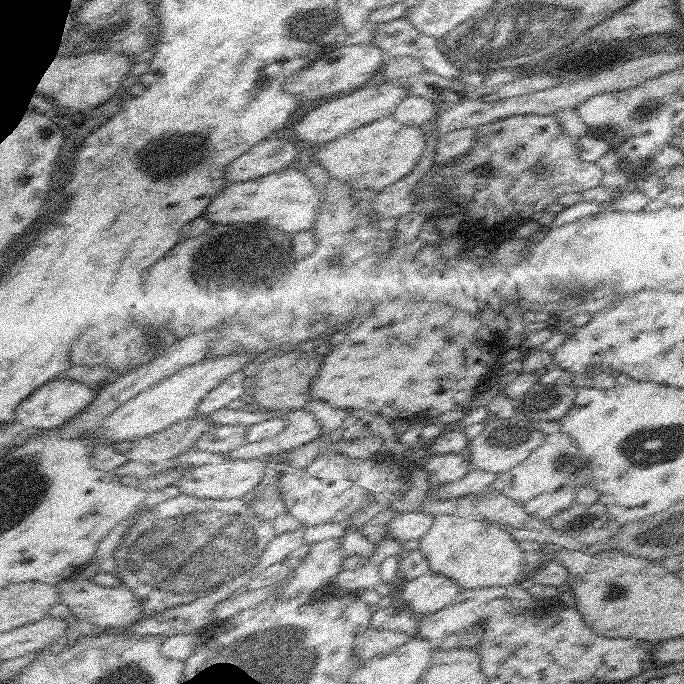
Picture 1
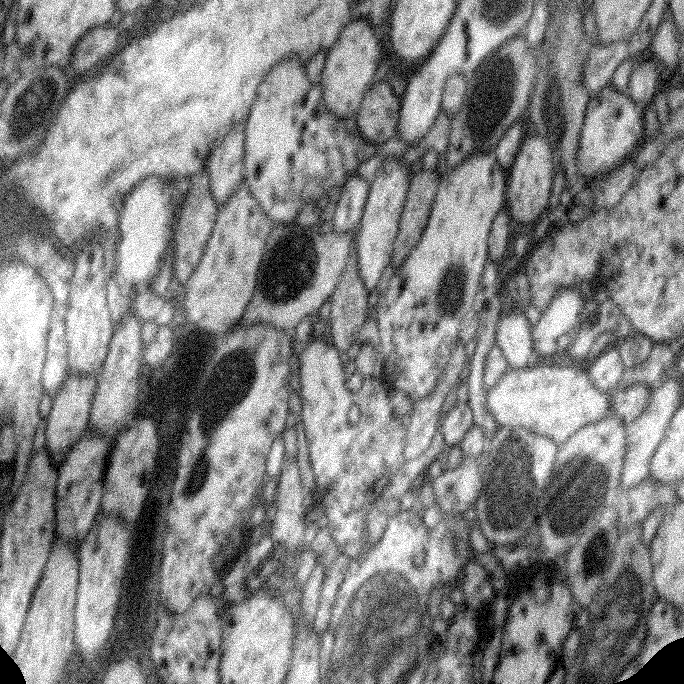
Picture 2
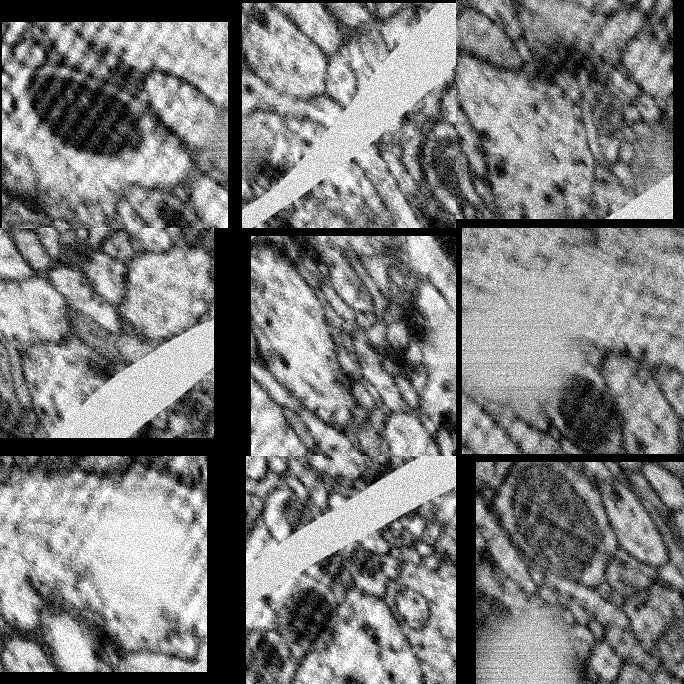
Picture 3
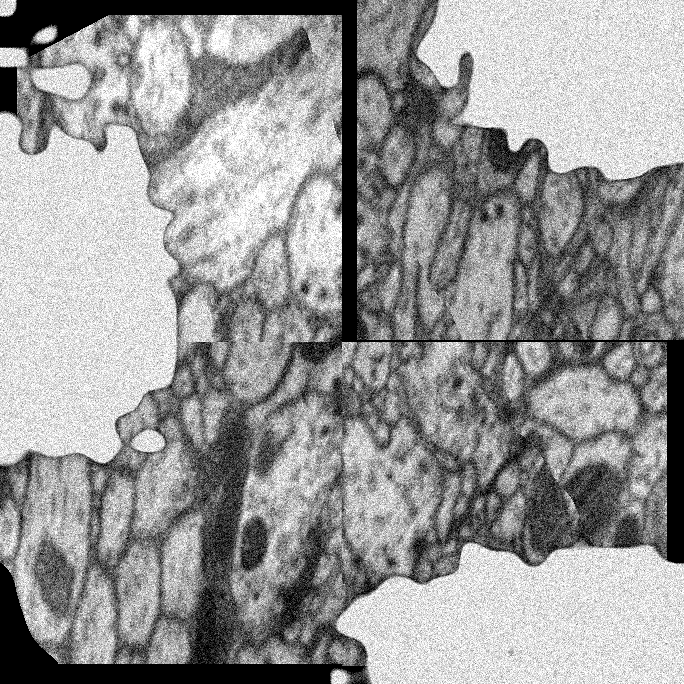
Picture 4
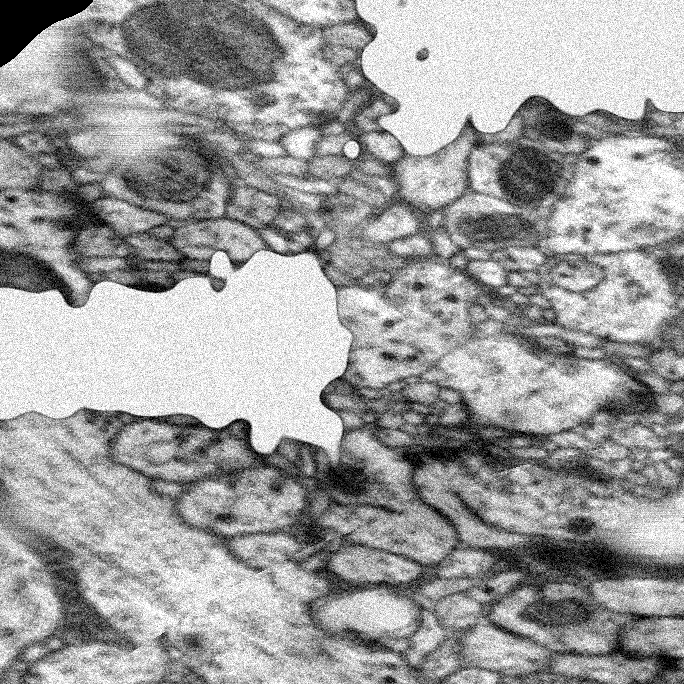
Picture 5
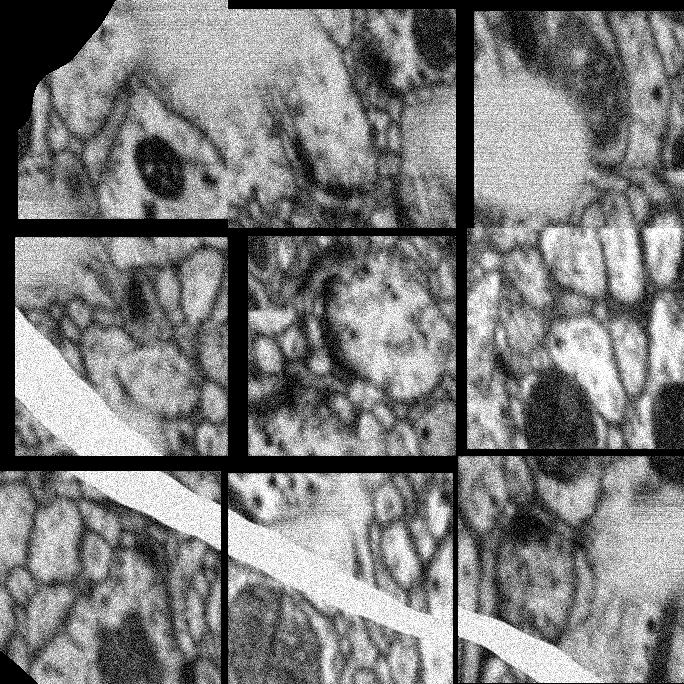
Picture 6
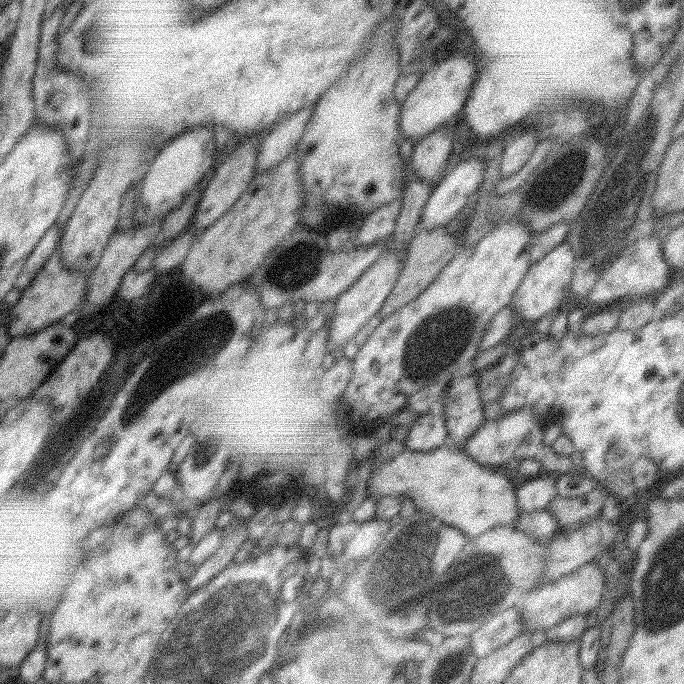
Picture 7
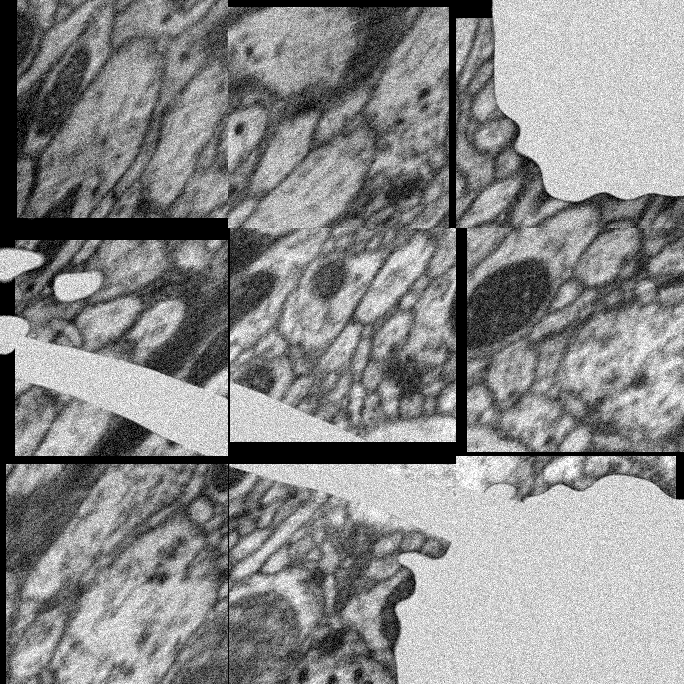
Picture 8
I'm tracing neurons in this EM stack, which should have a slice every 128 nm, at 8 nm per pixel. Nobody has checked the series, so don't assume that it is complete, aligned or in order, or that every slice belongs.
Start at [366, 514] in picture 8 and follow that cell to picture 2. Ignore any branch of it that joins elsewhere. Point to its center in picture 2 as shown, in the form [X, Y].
[556, 403]

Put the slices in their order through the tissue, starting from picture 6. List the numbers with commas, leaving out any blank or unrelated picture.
6, 1, 3, 5, 4, 2, 7, 8

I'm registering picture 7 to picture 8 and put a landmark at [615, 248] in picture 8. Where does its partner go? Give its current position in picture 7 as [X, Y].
[548, 274]

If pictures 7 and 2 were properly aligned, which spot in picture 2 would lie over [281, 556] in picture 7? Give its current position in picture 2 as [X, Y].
[396, 534]

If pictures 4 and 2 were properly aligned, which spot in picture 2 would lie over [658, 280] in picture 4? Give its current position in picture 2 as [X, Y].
[625, 267]

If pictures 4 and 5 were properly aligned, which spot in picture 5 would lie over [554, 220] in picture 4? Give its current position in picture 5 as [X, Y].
[237, 251]

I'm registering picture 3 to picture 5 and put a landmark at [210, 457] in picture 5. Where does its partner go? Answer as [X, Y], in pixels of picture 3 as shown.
[574, 395]

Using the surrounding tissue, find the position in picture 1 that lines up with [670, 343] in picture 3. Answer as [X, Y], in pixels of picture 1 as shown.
[201, 159]

